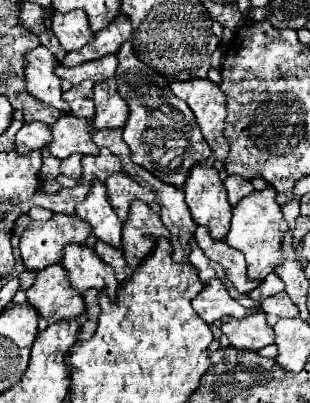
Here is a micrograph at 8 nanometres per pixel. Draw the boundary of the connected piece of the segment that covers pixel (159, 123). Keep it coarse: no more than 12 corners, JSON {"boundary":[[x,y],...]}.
{"boundary":[[121,45],[133,163],[183,187],[211,155],[191,109]]}

